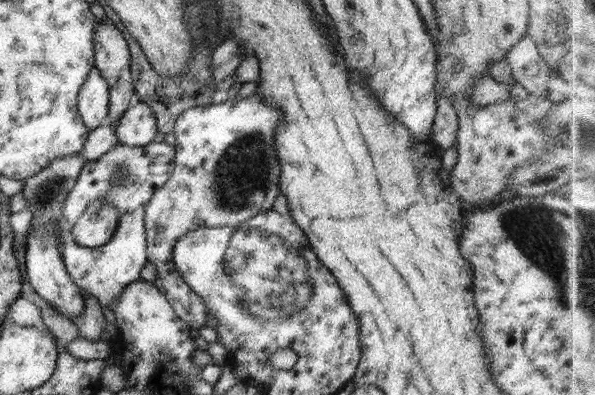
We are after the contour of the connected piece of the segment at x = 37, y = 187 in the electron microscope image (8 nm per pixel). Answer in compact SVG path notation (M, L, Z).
M81 154L74 156L65 156L62 158L55 158L49 166L43 168L38 174L35 174L32 178L24 180L24 188L20 191L28 203L28 210L31 212L31 224L27 228L27 234L25 235L26 252L25 252L25 272L27 272L27 280L29 280L30 286L44 298L58 313L65 316L77 316L85 310L85 301L83 295L79 291L77 283L73 281L73 278L66 272L66 267L63 263L61 256L61 250L59 246L59 213L63 207L63 202L67 197L67 194L74 188L75 181L77 181L79 174L84 168L85 160Z

